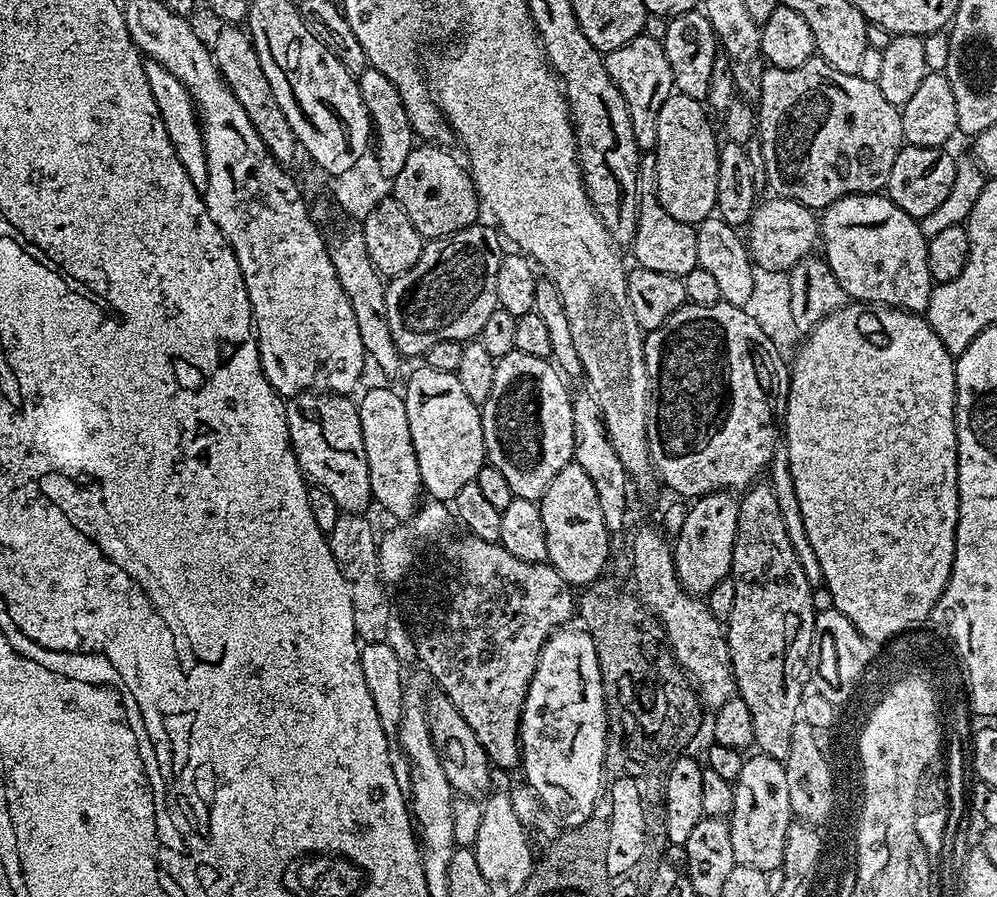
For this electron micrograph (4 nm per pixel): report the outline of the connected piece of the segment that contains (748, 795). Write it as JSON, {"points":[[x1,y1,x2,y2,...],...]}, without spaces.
{"points":[[763,754,755,755,745,759,742,774,734,782,734,806,728,829,737,864,754,866,754,870,767,873,782,866,786,830,790,830,794,817,783,763]]}

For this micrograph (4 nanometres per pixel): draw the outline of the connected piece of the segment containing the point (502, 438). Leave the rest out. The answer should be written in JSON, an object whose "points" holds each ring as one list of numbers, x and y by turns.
{"points":[[513,350,499,357,490,398,480,408,484,455,506,478,513,497,540,501,562,466,573,463,574,414,565,377,555,363]]}

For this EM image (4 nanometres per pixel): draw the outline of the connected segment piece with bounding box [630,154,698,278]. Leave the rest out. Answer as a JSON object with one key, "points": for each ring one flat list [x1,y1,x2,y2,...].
{"points":[[652,154,640,157,638,165,638,183,636,194,640,197,640,209,637,212,636,229,630,245,632,256,639,267,646,270,658,270,658,274,670,274,683,278,698,266,698,238,693,225,678,222,670,218,656,197,656,158]]}

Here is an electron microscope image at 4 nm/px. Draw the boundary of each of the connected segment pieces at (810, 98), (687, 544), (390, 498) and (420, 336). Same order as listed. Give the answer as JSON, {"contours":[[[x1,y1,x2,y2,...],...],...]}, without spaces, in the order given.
{"contours":[[[819,58,807,60,806,63,794,70,765,67,762,74,762,98,758,105,758,137,761,142,762,158,768,179,767,187,776,191,773,193,777,197,793,200,813,210,823,210,844,196,879,193,888,183,890,170,894,166,894,158,898,158,900,149,906,144,902,134,900,108,895,104,886,102,886,98,882,95,882,90,876,85,876,82,864,81,863,78,854,74,842,74,842,70,834,70,834,66,830,66,825,60]],[[727,491,711,492,691,501,686,522,674,537,676,573,687,592,707,594,730,576,739,509,737,497]],[[392,386,370,388,363,394,364,397,359,397,358,407,362,442,366,442,366,462,370,466,370,490,373,501,377,505,381,504,396,519,393,521,407,522,412,519,412,515,422,503,422,485,418,474,418,458,414,454,414,442,410,438,410,422,406,422,404,397,397,389,395,392]],[[477,222,452,236,428,240,417,264,387,281,386,317,394,346,402,357,423,357,434,342,468,342,479,337,486,318,498,307,494,278,498,278,502,236,492,228]]]}

